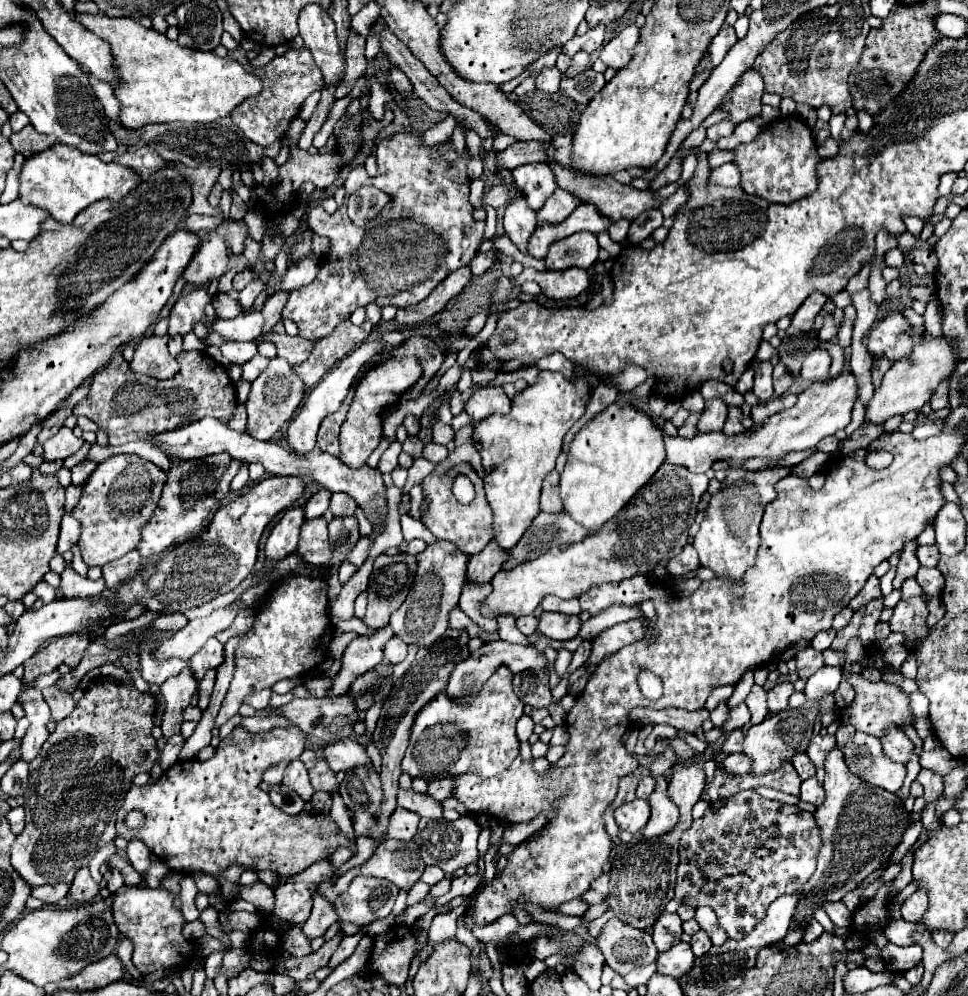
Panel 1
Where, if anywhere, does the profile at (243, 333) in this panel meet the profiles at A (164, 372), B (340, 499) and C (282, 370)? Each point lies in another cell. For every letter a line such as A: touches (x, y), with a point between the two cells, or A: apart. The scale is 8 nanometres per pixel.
A: apart
B: apart
C: apart

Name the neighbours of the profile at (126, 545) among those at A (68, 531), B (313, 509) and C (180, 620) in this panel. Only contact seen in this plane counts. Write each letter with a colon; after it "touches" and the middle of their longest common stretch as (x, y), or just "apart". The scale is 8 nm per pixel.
A: touches (79, 524)
B: apart
C: apart

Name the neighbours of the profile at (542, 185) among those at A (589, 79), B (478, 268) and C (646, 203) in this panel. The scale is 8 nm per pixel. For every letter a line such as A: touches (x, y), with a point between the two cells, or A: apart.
A: apart
B: apart
C: touches (553, 174)

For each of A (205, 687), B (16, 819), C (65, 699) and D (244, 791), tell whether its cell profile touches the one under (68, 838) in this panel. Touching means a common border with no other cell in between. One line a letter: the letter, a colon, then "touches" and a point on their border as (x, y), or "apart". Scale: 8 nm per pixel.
A: apart
B: touches (24, 821)
C: touches (70, 714)
D: touches (118, 810)

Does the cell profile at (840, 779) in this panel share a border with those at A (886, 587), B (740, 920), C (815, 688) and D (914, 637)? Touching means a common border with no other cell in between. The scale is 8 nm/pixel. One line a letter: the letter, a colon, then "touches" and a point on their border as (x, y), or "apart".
A: apart
B: touches (818, 848)
C: apart
D: apart

